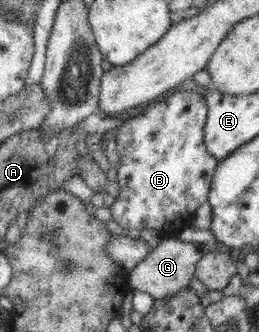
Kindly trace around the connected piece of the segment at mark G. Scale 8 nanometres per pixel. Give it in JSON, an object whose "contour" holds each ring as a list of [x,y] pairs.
{"contour":[[[179,238],[163,240],[127,273],[129,288],[133,291],[146,292],[157,300],[172,296],[189,286],[195,277],[195,265],[210,251],[205,243],[187,243]]]}

